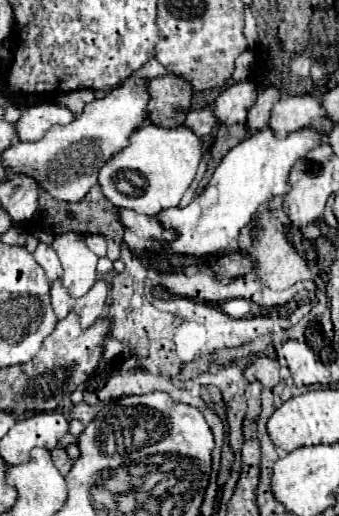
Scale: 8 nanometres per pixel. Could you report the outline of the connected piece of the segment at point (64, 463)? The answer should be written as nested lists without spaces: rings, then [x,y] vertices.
[[[56,448],[54,450],[54,462],[56,462],[56,468],[60,468],[60,472],[66,476],[68,470],[70,470],[70,466],[72,466],[72,460],[68,458],[68,454],[66,454],[64,448]]]

